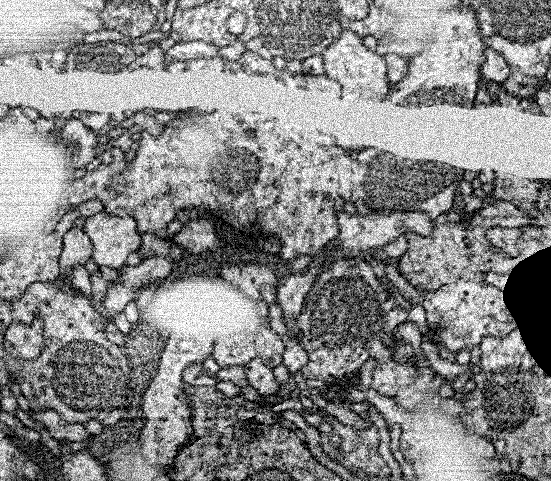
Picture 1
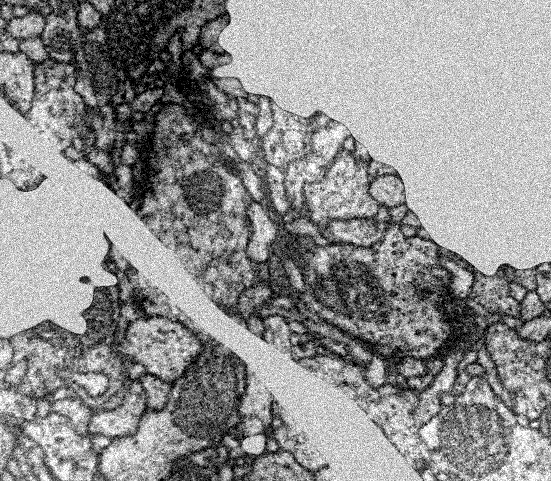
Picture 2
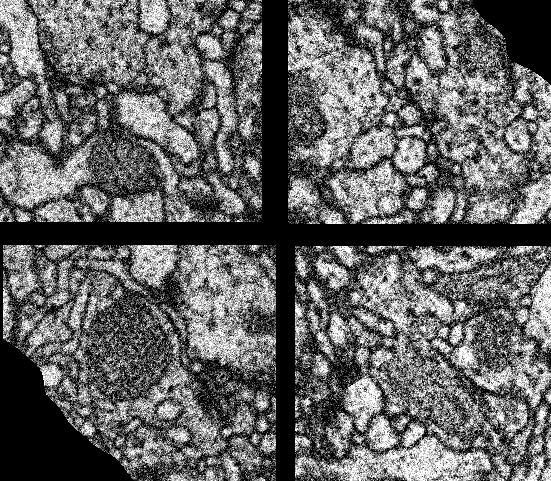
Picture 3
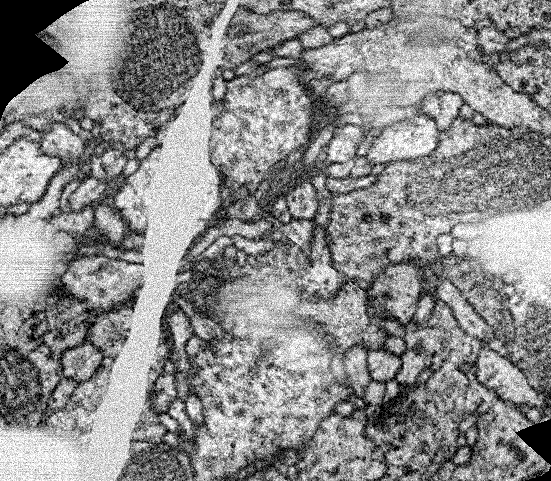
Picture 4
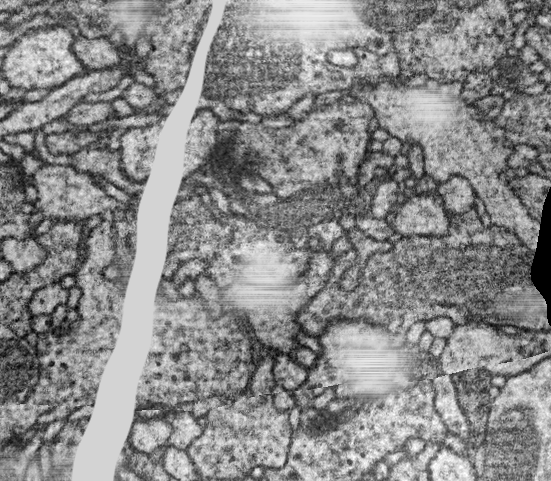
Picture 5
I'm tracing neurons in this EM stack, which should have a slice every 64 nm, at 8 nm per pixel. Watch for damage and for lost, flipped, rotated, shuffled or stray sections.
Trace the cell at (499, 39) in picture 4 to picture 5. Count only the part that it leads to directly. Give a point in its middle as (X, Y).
(524, 157)

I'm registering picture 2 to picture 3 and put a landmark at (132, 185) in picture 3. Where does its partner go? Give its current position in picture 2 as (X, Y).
(196, 378)

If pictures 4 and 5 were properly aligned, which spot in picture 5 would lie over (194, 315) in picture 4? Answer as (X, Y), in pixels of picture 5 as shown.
(121, 246)

